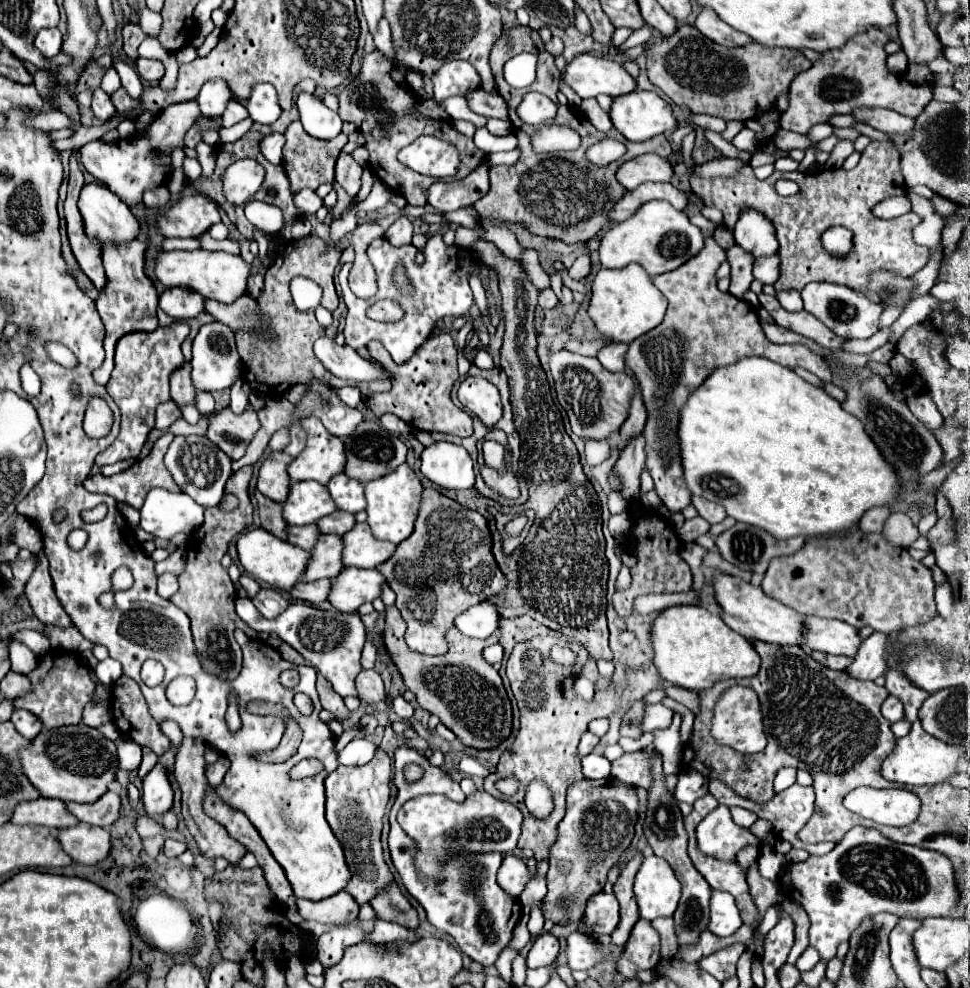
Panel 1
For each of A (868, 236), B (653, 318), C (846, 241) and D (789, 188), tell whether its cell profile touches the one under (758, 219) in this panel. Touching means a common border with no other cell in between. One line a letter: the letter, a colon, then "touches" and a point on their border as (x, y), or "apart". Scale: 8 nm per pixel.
A: touches (766, 216)
B: apart
C: apart
D: apart

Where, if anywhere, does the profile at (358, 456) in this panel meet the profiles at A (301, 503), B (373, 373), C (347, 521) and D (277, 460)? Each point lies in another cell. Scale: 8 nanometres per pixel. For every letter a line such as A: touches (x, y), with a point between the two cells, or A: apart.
A: apart
B: apart
C: apart
D: apart

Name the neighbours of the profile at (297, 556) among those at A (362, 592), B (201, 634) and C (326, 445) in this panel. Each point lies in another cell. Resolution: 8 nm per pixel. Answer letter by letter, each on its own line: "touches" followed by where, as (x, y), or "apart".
A: apart
B: touches (245, 530)
C: apart

